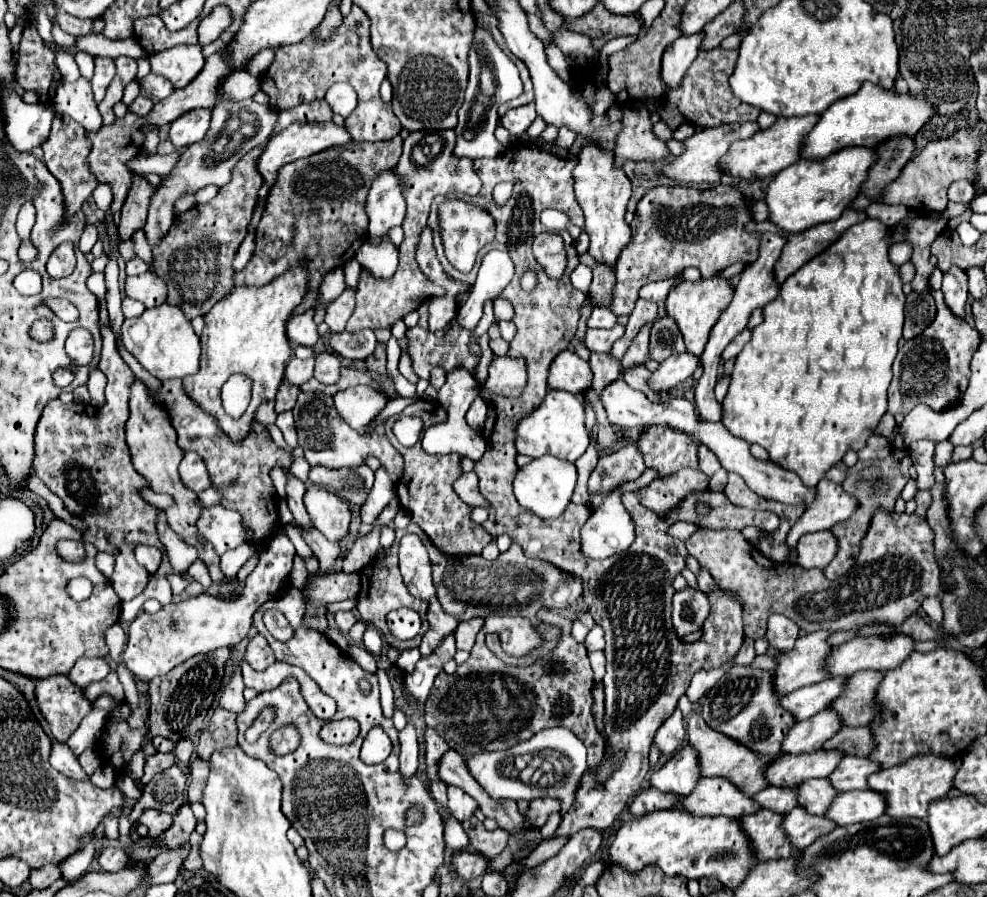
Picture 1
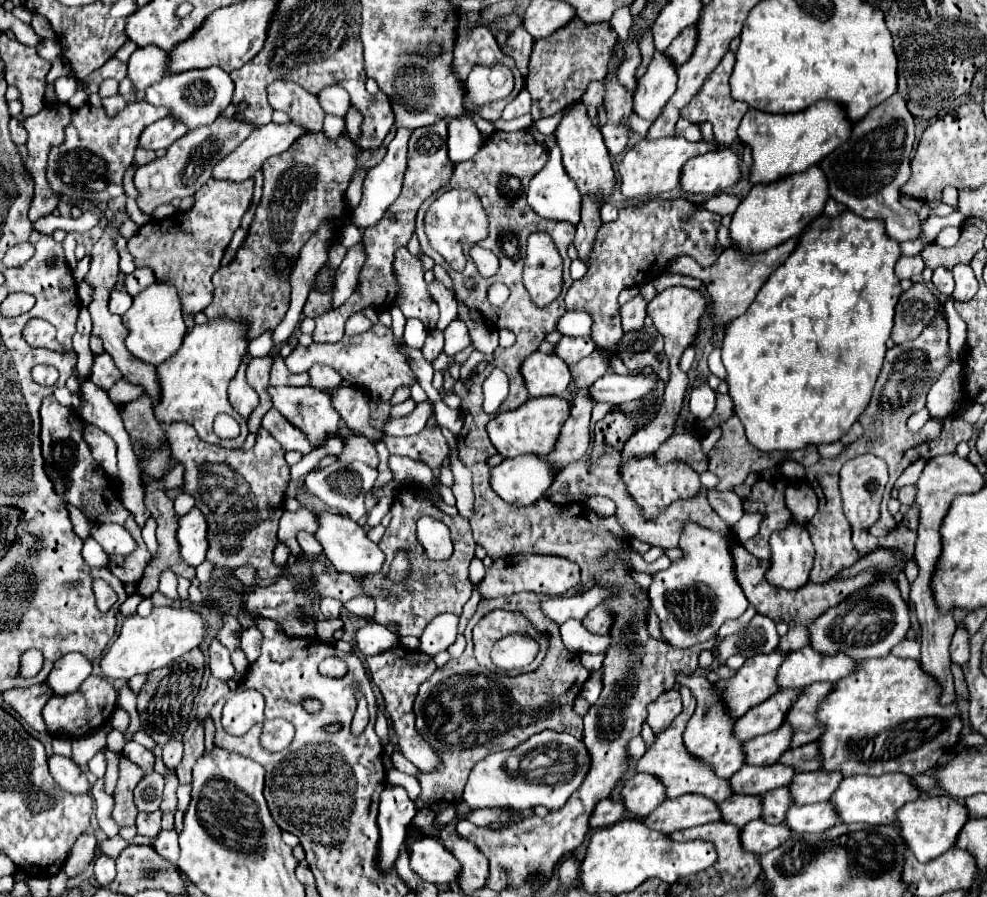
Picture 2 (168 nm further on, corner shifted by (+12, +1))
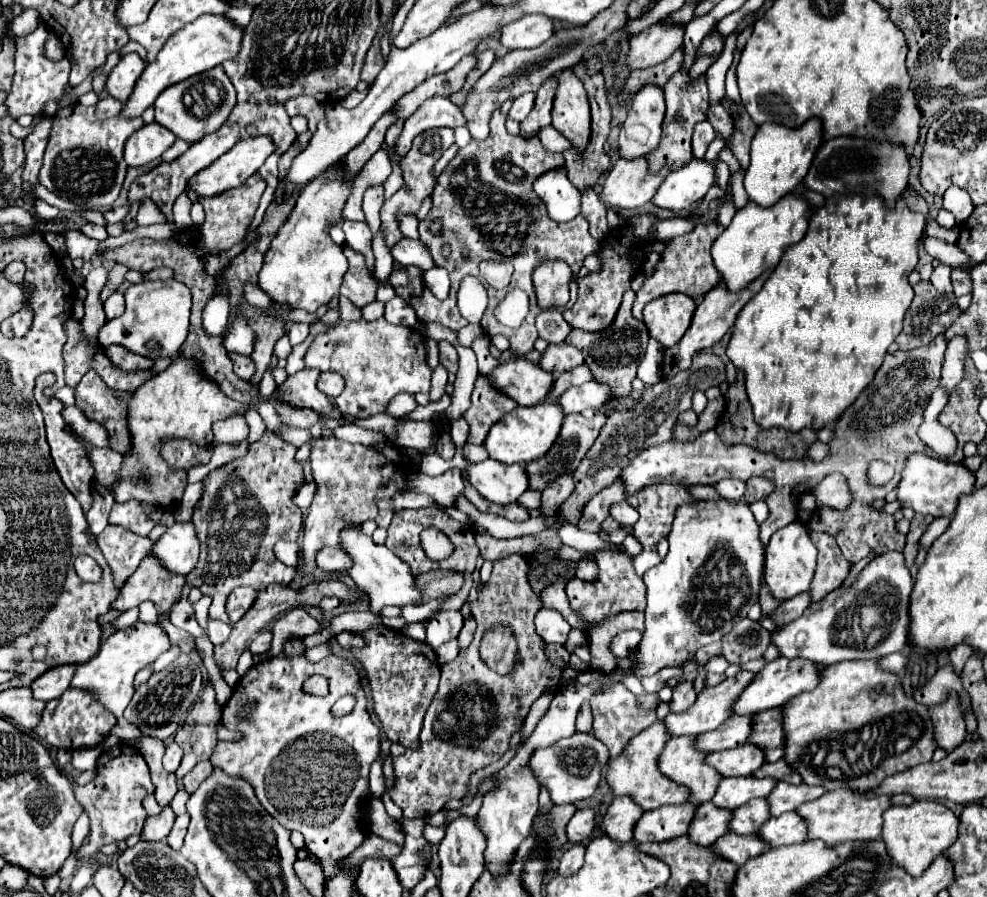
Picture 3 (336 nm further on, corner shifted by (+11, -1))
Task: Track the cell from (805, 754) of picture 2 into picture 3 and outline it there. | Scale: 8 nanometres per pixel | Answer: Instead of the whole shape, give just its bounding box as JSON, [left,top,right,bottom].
[754,759,802,785]

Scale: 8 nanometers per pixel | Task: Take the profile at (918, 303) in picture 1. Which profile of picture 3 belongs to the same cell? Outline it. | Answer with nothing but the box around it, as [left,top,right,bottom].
[896,281,960,349]

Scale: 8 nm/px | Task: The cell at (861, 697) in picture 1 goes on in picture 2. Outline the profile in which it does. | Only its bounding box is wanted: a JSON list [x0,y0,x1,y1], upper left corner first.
[785,683,831,749]

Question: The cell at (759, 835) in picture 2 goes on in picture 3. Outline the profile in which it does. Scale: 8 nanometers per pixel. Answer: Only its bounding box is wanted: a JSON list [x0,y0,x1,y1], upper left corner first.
[712,831,768,865]

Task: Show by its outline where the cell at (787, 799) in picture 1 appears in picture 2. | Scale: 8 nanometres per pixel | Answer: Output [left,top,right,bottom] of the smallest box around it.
[717,795,759,827]

